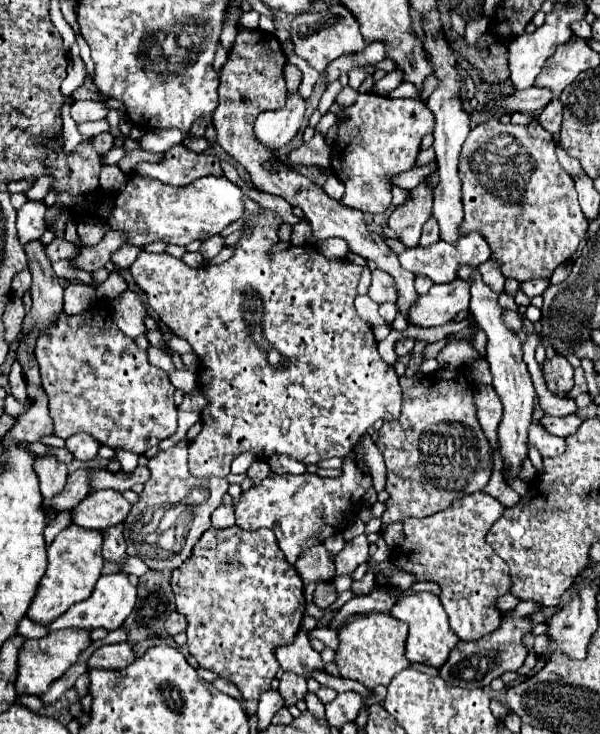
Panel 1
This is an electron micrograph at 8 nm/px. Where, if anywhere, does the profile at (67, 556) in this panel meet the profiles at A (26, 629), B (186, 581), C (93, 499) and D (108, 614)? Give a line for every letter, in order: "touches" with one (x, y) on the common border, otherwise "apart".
A: touches (35, 622)
B: apart
C: touches (86, 527)
D: touches (77, 602)

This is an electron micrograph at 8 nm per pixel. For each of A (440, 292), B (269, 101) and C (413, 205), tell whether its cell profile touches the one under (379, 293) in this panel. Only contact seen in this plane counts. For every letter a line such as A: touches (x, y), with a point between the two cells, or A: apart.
A: apart
B: touches (393, 279)
C: apart

